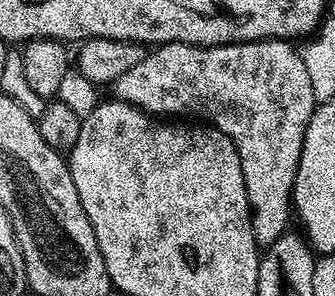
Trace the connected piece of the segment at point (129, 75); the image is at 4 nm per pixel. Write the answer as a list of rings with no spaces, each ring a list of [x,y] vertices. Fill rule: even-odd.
[[[256,39],[250,43],[228,43],[227,45],[219,45],[218,47],[196,47],[195,45],[187,45],[186,43],[162,43],[154,46],[144,57],[143,61],[139,61],[139,65],[135,65],[127,73],[123,73],[123,77],[119,77],[119,81],[111,84],[111,91],[114,91],[116,98],[122,103],[130,103],[133,107],[138,107],[140,111],[145,111],[151,117],[177,117],[173,115],[194,115],[194,120],[204,121],[206,124],[212,125],[221,131],[227,137],[231,137],[231,141],[235,145],[235,149],[241,158],[241,168],[243,169],[243,181],[247,185],[247,197],[249,198],[249,207],[253,211],[253,232],[255,233],[255,241],[258,248],[266,249],[272,243],[287,231],[290,226],[289,215],[291,219],[291,208],[293,206],[293,186],[295,185],[295,173],[299,169],[299,157],[303,149],[303,137],[305,136],[305,126],[311,121],[313,116],[313,108],[315,100],[313,90],[311,89],[311,77],[307,77],[307,69],[303,65],[303,57],[300,50],[292,42],[283,39]]]

